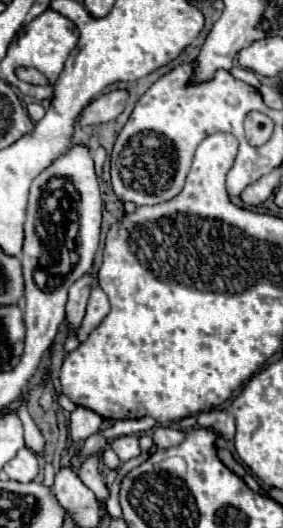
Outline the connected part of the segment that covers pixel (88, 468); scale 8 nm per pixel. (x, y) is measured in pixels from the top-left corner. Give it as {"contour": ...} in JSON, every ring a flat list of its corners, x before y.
{"contour":[[96,453,88,455,88,457,82,461,80,469,78,469,78,477,82,479,82,483,84,483,88,489,94,491,94,495,96,495,98,499,108,499,108,489,106,489,106,485,104,485,104,481,102,481,98,463,100,463,100,457,98,457]]}

